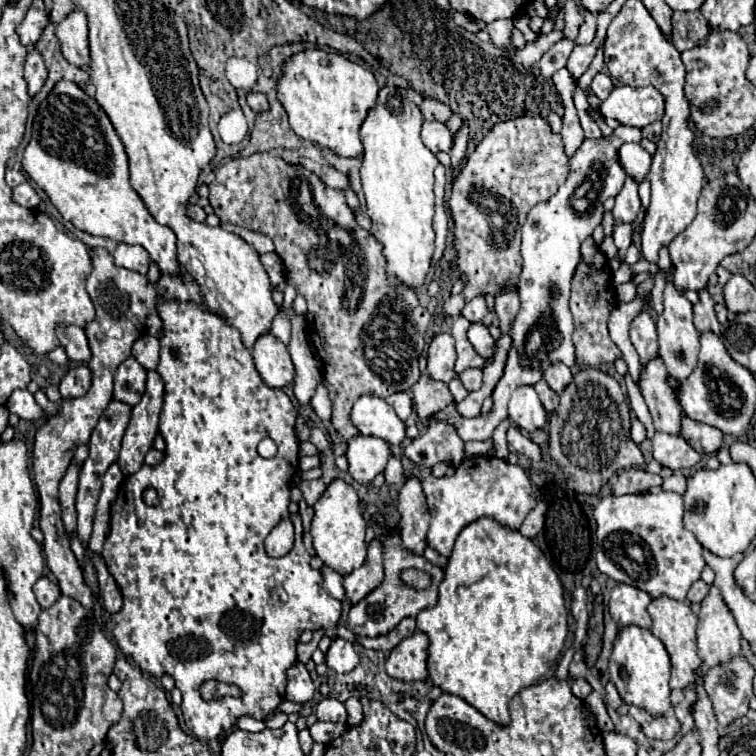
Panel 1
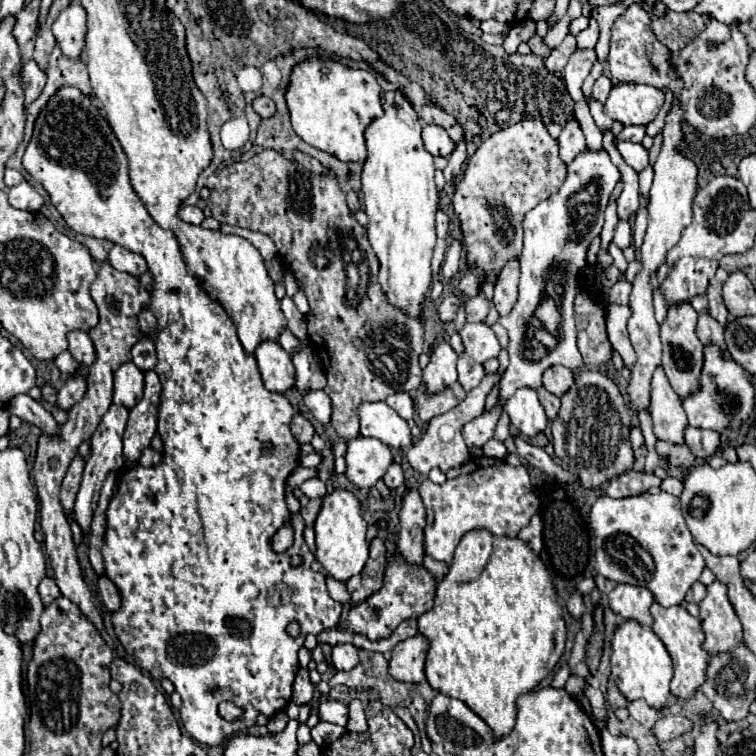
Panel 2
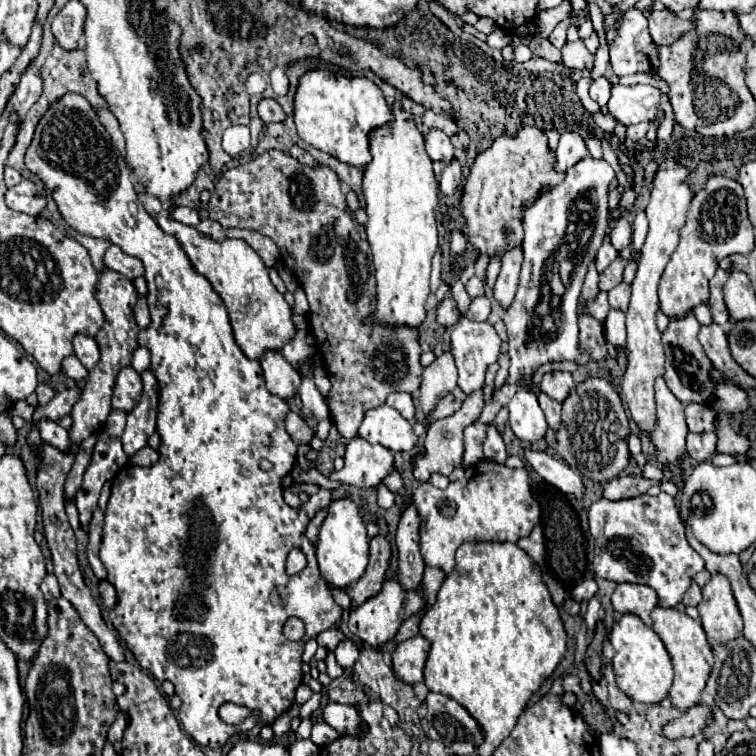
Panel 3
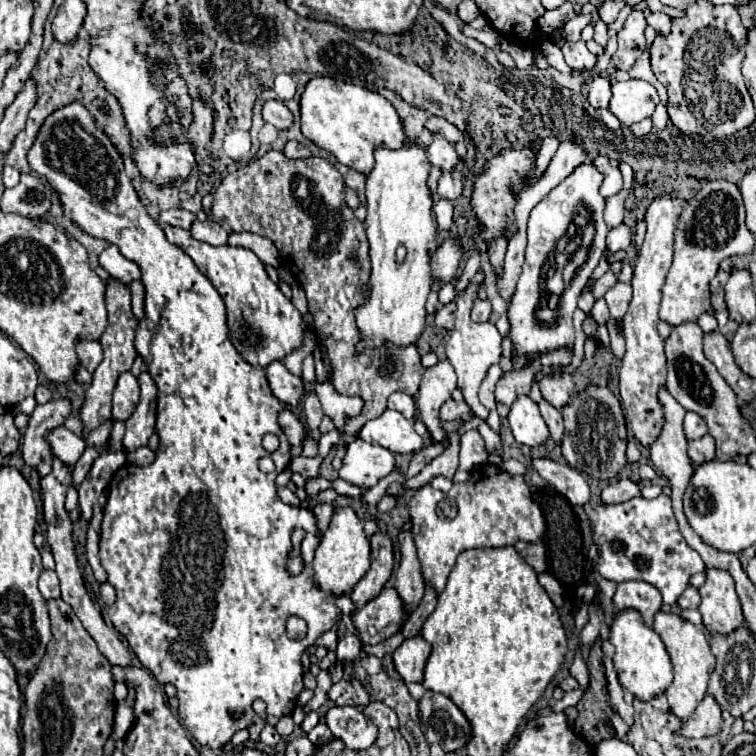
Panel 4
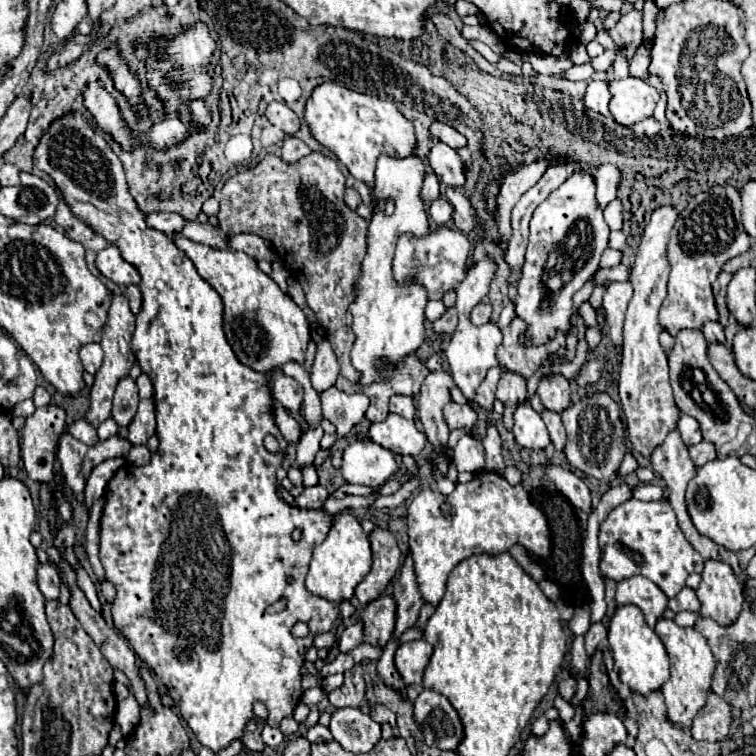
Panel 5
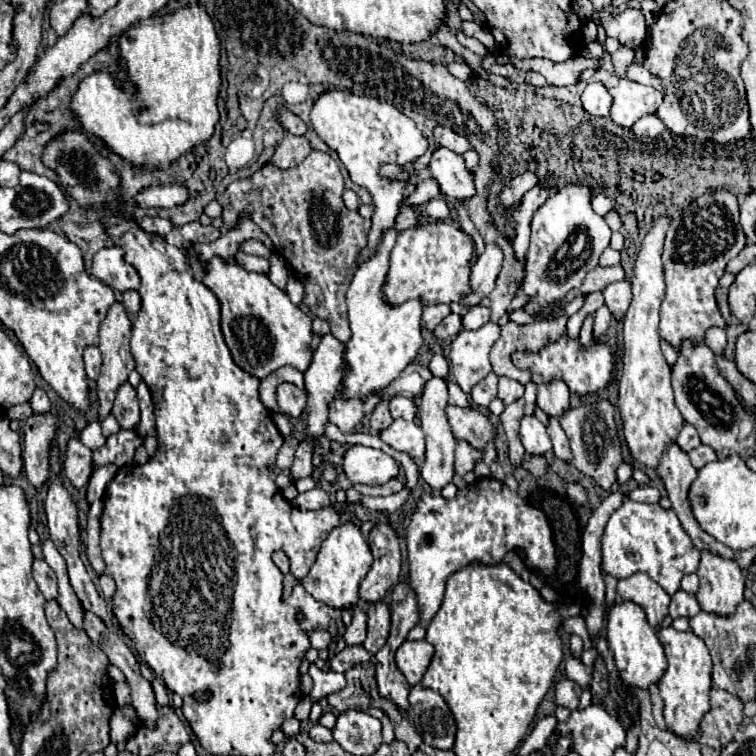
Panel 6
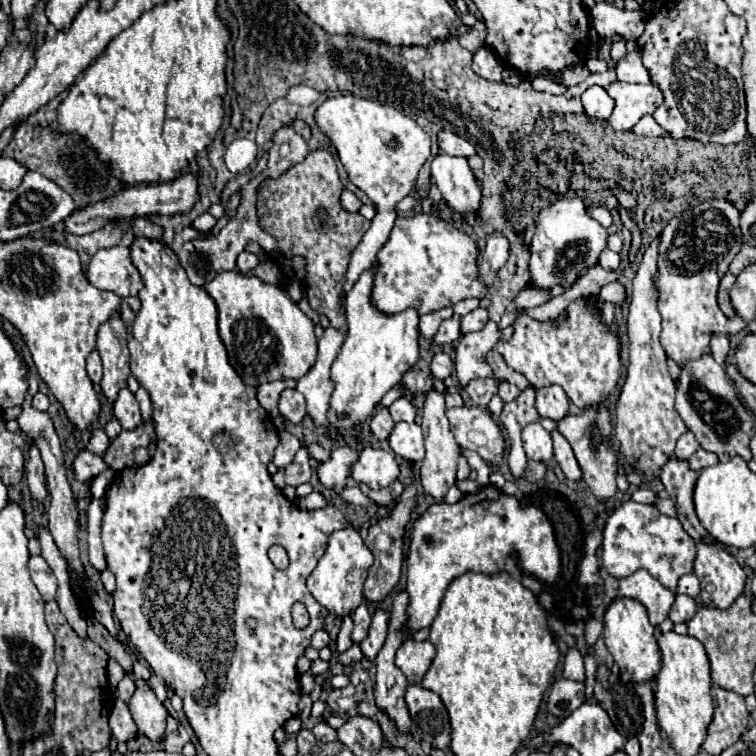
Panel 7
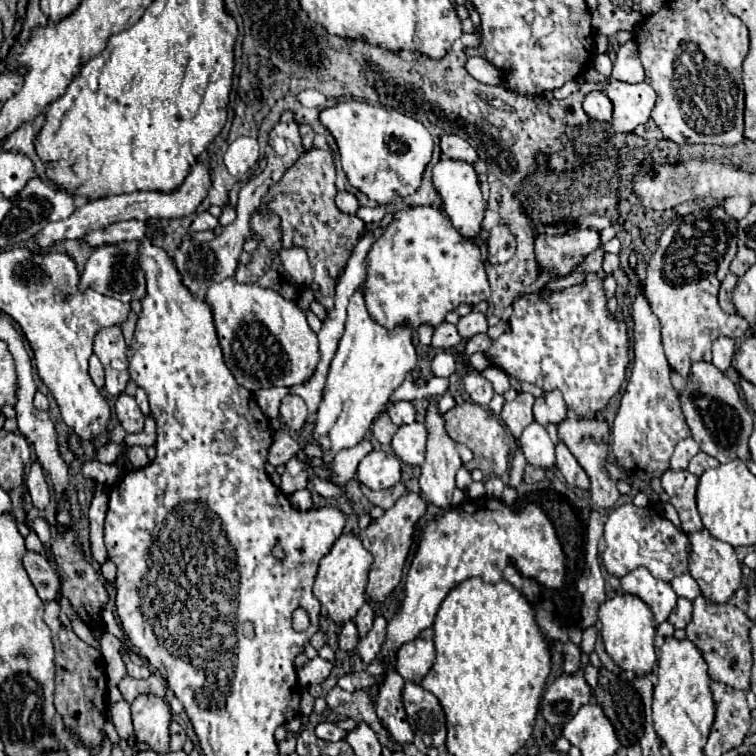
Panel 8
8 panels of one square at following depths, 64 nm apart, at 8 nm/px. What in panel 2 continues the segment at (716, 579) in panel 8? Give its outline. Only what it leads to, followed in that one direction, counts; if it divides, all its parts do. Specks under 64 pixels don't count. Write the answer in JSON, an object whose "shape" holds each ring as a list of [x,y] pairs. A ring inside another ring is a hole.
{"shape":[[[714,580],[700,602],[700,628],[704,632],[702,648],[714,656],[732,652],[742,642],[742,624],[726,596],[726,586]]]}

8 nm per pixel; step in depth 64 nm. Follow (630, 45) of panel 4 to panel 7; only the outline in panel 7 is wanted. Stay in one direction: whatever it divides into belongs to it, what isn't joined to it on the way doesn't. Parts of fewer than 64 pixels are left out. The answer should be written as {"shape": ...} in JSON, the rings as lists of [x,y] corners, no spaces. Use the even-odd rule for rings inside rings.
{"shape":[[[600,2],[590,10],[590,24],[602,34],[604,38],[622,36],[624,40],[638,40],[644,32],[646,24],[644,10],[640,12],[622,12],[620,8]]]}

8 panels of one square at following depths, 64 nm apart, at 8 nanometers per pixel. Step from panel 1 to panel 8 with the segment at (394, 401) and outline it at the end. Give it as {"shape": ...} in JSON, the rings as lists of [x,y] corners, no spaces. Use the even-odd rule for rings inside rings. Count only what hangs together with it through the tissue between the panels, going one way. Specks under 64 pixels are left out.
{"shape":[[[406,400],[390,404],[390,406],[386,408],[386,412],[388,412],[388,416],[392,418],[392,422],[394,422],[396,426],[412,424],[414,418],[416,418],[416,410],[414,410],[414,406],[412,406],[410,402],[406,402]]]}

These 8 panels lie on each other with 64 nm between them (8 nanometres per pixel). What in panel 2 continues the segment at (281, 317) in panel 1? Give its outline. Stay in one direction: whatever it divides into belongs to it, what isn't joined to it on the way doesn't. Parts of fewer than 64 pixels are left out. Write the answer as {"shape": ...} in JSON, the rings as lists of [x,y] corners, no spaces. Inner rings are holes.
{"shape":[[[282,328],[282,336],[278,336],[278,342],[282,344],[282,348],[288,352],[288,354],[294,354],[296,346],[298,346],[298,340],[294,338],[294,334],[288,330],[288,328]]]}

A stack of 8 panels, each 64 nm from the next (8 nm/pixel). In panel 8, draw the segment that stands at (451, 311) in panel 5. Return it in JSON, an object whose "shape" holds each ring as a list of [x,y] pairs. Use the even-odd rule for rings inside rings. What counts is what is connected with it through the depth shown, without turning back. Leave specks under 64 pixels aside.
{"shape":[[[442,322],[432,336],[432,346],[438,350],[454,350],[460,342],[462,342],[462,338],[460,338],[456,326],[450,322]]]}

